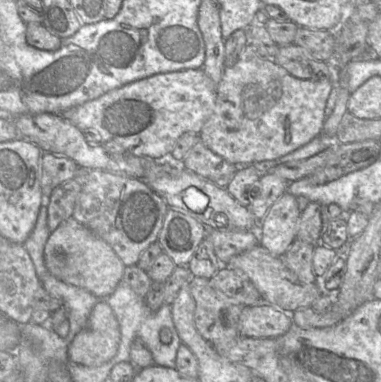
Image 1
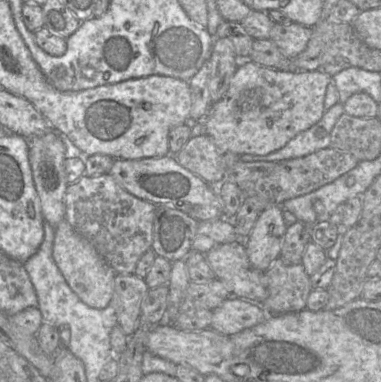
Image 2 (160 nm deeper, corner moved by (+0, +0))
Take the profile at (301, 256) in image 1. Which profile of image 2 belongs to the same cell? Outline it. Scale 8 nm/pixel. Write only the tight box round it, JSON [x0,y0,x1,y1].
[260,257,312,316]

